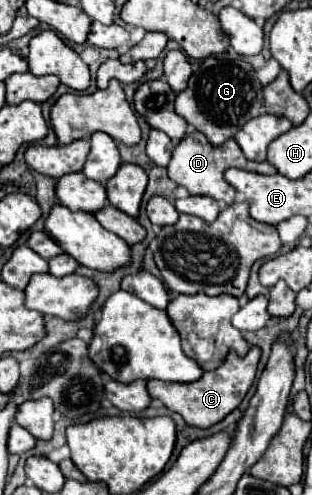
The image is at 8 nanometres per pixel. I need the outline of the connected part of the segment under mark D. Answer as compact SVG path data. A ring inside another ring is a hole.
M194 131L174 147L174 153L172 153L172 159L168 165L168 177L174 183L186 187L190 191L190 195L206 195L206 197L212 197L216 201L224 201L224 205L232 205L236 191L224 179L224 171L230 167L238 167L238 169L246 169L246 171L258 171L258 173L276 173L276 167L270 165L268 161L248 161L234 139L214 147L200 131Z

